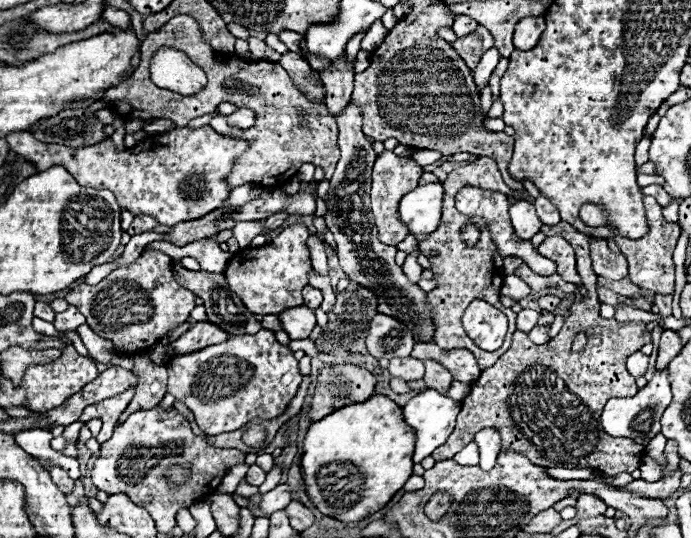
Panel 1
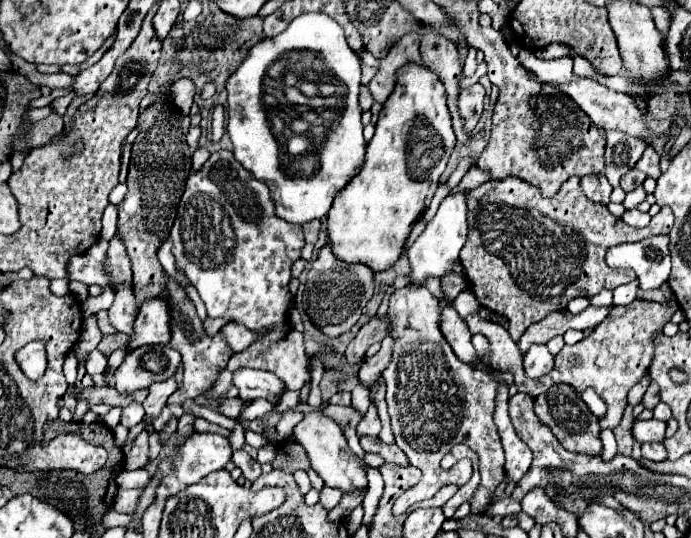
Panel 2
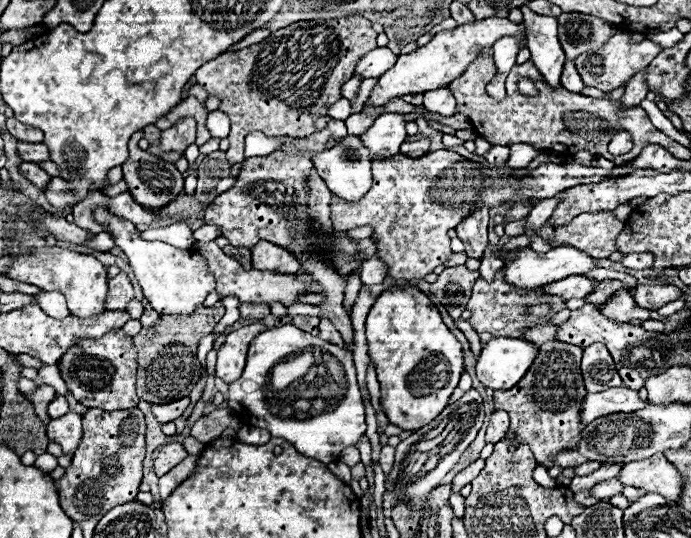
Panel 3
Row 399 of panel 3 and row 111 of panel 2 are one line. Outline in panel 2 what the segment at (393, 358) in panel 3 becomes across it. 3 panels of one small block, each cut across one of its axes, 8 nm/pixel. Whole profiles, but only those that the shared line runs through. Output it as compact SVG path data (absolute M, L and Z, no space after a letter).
M404 64L396 72L394 92L384 102L376 132L366 146L366 158L360 172L342 188L342 192L336 194L328 212L328 242L332 244L334 254L344 262L370 264L374 272L392 266L402 254L402 246L414 222L428 208L454 146L456 136L452 130L452 116L446 106L446 88L442 80L424 64Z

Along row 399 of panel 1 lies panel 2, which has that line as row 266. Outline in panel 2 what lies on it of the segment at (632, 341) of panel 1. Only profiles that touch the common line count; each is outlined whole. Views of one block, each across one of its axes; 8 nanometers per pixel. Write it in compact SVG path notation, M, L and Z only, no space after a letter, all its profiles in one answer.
M508 176L504 180L490 180L472 190L468 200L468 240L460 250L460 262L480 306L490 308L496 314L504 314L510 322L508 332L512 340L518 342L530 324L542 320L552 310L564 310L572 298L596 296L604 288L614 290L620 284L632 282L632 270L608 268L604 258L608 248L626 242L640 242L654 234L668 234L672 224L674 214L670 208L662 208L644 228L624 224L622 218L612 216L604 204L596 204L584 196L578 176L568 178L552 198L542 196L540 188L528 184L526 180Z

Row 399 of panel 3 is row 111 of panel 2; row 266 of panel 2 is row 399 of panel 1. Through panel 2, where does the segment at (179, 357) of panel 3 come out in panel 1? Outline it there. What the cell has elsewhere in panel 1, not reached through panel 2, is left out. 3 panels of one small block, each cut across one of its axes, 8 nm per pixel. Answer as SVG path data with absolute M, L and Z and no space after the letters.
M138 352L134 356L134 372L138 374L138 386L136 386L136 394L132 398L132 402L128 404L128 408L122 412L118 424L122 424L132 412L138 412L140 408L154 408L162 402L162 398L166 396L166 382L168 382L168 374L166 374L166 366L156 366L150 362L146 352Z

